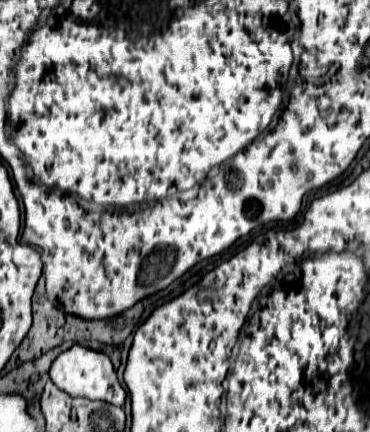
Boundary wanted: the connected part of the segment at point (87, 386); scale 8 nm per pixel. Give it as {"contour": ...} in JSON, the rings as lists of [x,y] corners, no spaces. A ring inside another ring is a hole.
{"contour":[[[75,344],[73,348],[61,352],[55,358],[55,362],[49,370],[49,376],[55,382],[55,386],[61,388],[63,392],[67,392],[69,396],[81,396],[81,398],[89,398],[89,400],[103,400],[103,402],[109,402],[109,404],[115,404],[115,406],[123,406],[125,398],[127,398],[127,392],[123,390],[123,386],[117,380],[117,372],[113,368],[111,358],[103,352],[95,352],[95,350],[79,346],[79,344]]]}

